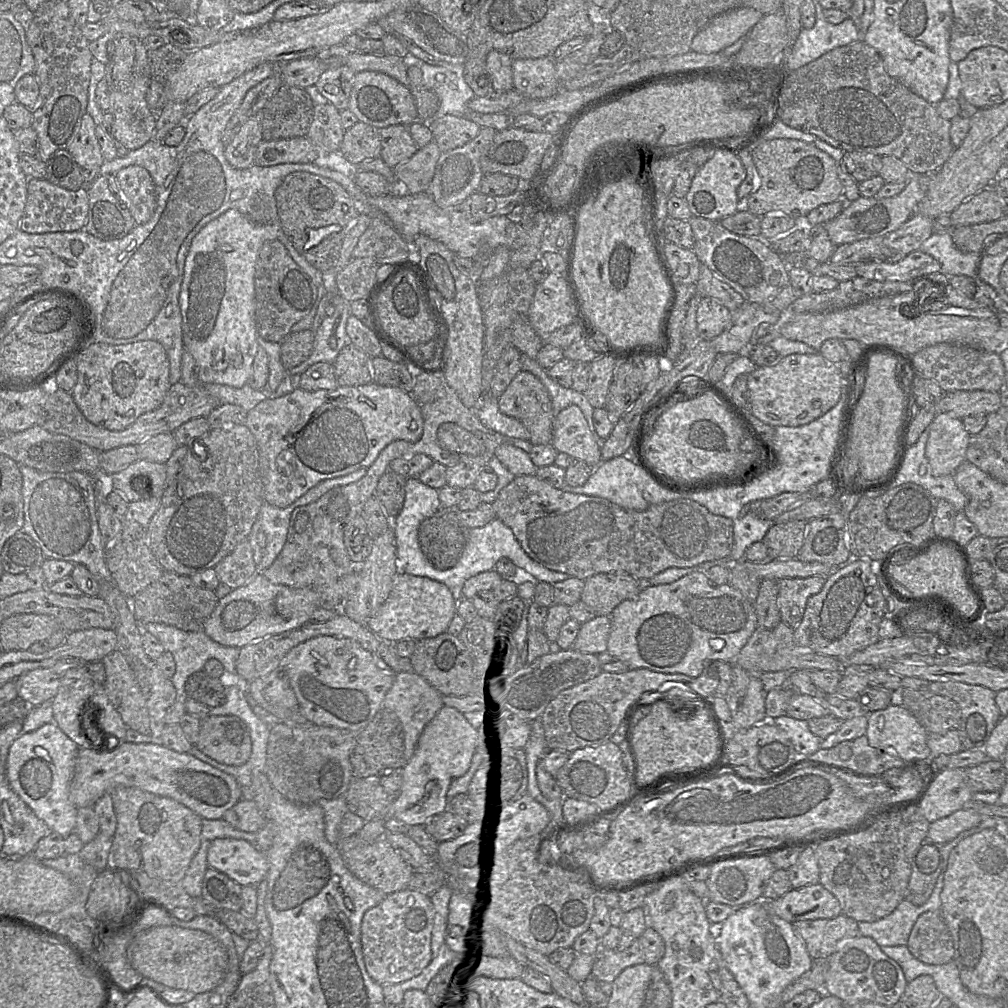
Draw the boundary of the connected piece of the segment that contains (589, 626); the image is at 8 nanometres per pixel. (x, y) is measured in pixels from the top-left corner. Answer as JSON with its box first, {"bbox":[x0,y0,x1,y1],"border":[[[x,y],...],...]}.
{"bbox":[570,615,611,655],"border":[[[598,615],[583,623],[570,649],[598,655],[607,651],[608,638],[611,631],[610,616]]]}

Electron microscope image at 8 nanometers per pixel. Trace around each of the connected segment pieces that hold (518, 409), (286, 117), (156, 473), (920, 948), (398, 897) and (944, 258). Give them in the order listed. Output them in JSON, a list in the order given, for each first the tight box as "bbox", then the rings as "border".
[{"bbox":[498,370,554,445],"border":[[[521,370],[498,398],[498,407],[503,414],[522,422],[530,434],[532,445],[551,443],[554,421],[551,399],[545,386],[532,373]]]},{"bbox":[262,85,314,139],"border":[[[282,85],[262,109],[263,139],[307,136],[314,106],[304,88]]]},{"bbox":[110,459,166,502],"border":[[[138,459],[121,471],[112,474],[110,478],[112,489],[120,492],[128,502],[149,499],[153,496],[161,500],[166,488],[166,467],[165,464]]]},{"bbox":[907,911,955,965],"border":[[[927,911],[916,920],[907,947],[919,961],[931,965],[943,965],[955,957],[950,931],[940,911]]]},{"bbox":[361,889,434,985],"border":[[[412,889],[388,894],[378,905],[368,909],[361,923],[361,946],[366,970],[380,985],[400,983],[418,976],[432,958],[431,939],[434,925],[434,907],[431,898]]]},{"bbox":[919,232,980,278],"border":[[[933,232],[933,234],[925,240],[919,250],[936,259],[940,266],[940,272],[951,277],[956,275],[964,275],[969,278],[977,277],[977,269],[979,265],[980,253],[961,253],[954,245],[949,232]]]}]

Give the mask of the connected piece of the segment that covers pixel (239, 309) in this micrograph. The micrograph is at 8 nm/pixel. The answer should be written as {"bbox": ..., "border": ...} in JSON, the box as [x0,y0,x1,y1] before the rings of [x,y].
{"bbox":[179,209,278,388],"border":[[[236,209],[206,224],[193,238],[179,295],[184,349],[194,358],[200,384],[240,388],[247,384],[259,348],[255,271],[262,245],[278,239],[278,222],[257,225]]]}

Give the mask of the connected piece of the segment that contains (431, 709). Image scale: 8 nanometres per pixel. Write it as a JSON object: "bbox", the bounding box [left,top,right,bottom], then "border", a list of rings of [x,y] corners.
{"bbox":[381,672,443,762],"border":[[[399,672],[395,674],[393,685],[385,695],[381,708],[394,712],[402,723],[405,744],[404,754],[407,762],[413,756],[425,726],[443,706],[443,696],[416,672]]]}

